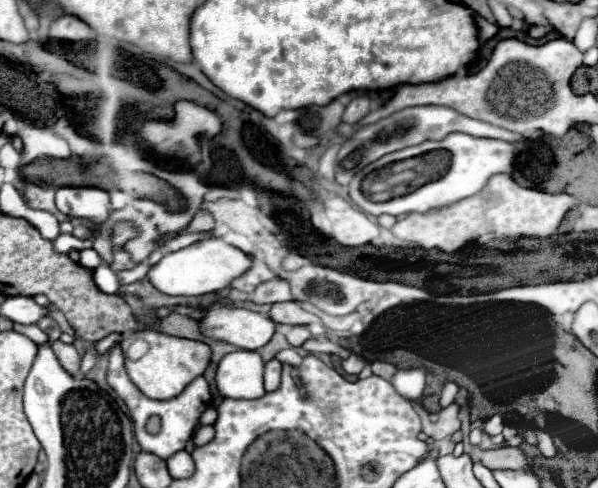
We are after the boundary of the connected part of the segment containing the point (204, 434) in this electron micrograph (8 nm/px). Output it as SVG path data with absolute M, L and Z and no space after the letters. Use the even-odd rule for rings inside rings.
M207 425L207 427L201 427L199 431L197 431L197 435L195 435L195 445L197 447L201 447L201 445L207 445L211 439L215 437L215 429L211 427L211 425Z

